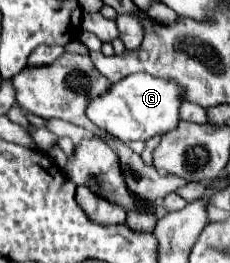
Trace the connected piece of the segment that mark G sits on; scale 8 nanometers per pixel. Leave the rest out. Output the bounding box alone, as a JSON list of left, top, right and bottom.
[89,74,183,142]

